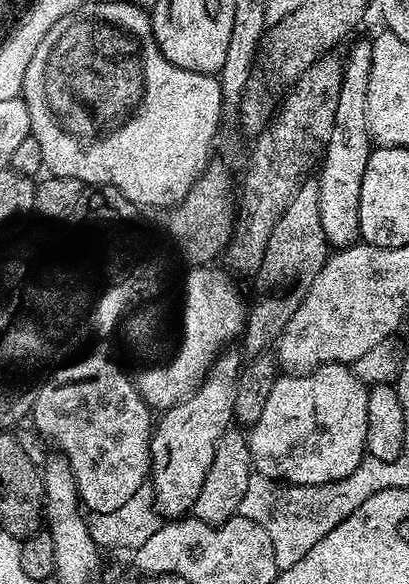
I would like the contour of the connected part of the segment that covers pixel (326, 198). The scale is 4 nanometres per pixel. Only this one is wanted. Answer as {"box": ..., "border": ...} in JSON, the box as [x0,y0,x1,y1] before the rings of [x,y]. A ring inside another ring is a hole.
{"box":[318,40,374,249],"border":[[[360,40],[348,52],[348,58],[343,61],[341,89],[338,92],[337,113],[334,114],[333,130],[331,130],[326,147],[322,152],[324,165],[320,168],[318,179],[318,210],[322,216],[322,230],[326,234],[329,245],[333,249],[349,248],[360,240],[358,226],[358,198],[362,194],[362,174],[366,174],[366,162],[374,147],[368,134],[366,122],[366,90],[370,90],[370,62],[372,61],[372,40]]]}

